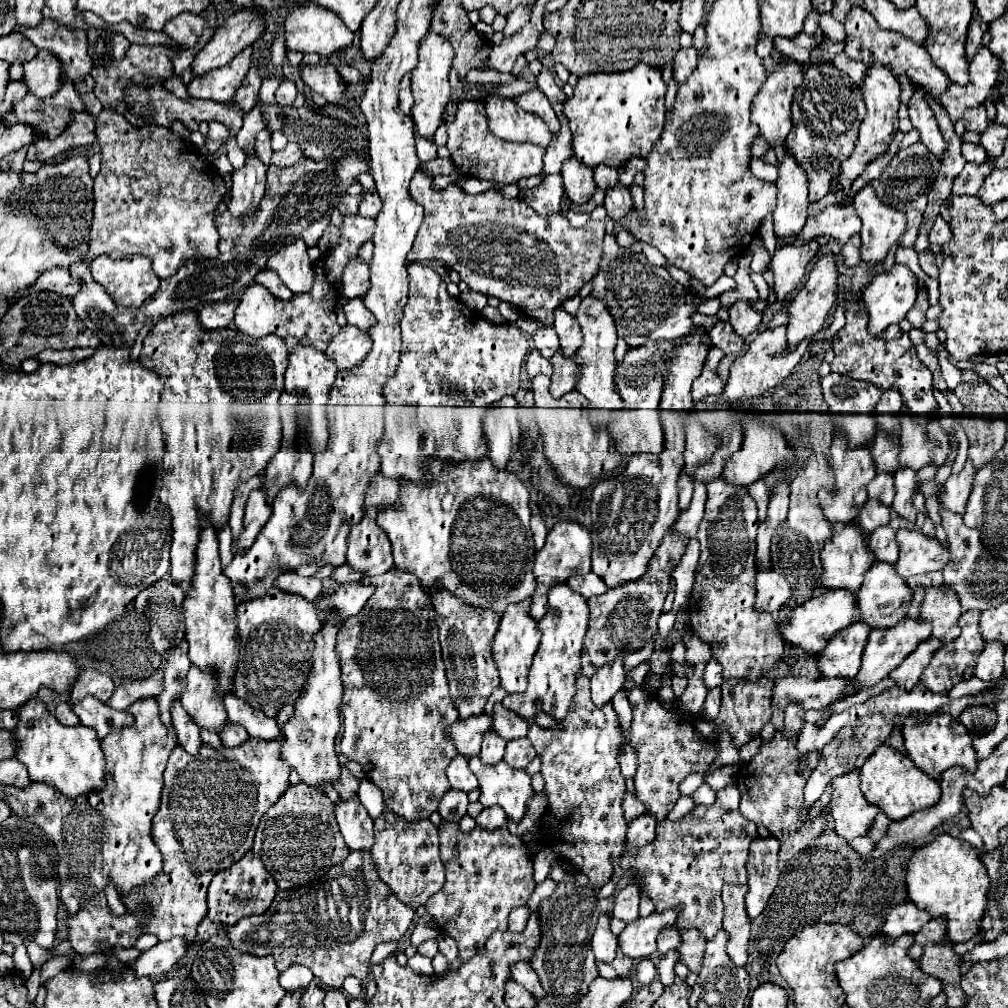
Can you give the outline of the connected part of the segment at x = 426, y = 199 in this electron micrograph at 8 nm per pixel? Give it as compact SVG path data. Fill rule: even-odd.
M417 171L409 193L423 205L424 219L406 260L443 261L455 269L473 291L493 295L523 315L553 325L553 313L599 273L603 257L603 221L587 221L585 229L571 227L563 213L539 215L523 199L507 199L499 189L467 195L457 183L445 191L431 187L433 177Z

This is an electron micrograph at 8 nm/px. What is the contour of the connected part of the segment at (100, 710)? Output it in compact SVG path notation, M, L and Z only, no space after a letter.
M91 695L81 699L79 703L73 703L71 709L81 719L81 725L91 727L91 729L97 731L99 739L103 739L105 735L109 735L115 729L123 729L123 727L133 723L131 715L127 715L125 711L111 709L111 707L107 707L105 703L101 703L99 699L95 699Z

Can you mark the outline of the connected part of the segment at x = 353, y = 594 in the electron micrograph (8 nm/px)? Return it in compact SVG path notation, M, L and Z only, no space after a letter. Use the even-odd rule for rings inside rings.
M339 585L333 593L321 597L317 601L317 615L323 623L323 611L327 611L327 607L335 607L335 611L339 611L339 621L345 621L349 617L355 617L363 605L367 603L367 599L371 597L373 587L363 587L363 585Z

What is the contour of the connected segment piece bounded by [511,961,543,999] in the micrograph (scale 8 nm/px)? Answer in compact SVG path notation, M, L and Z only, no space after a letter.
M519 961L511 967L511 979L517 981L519 985L523 985L527 991L531 991L531 995L535 999L541 999L543 997L543 987L539 983L539 977L537 973L533 971L531 963L529 961Z

